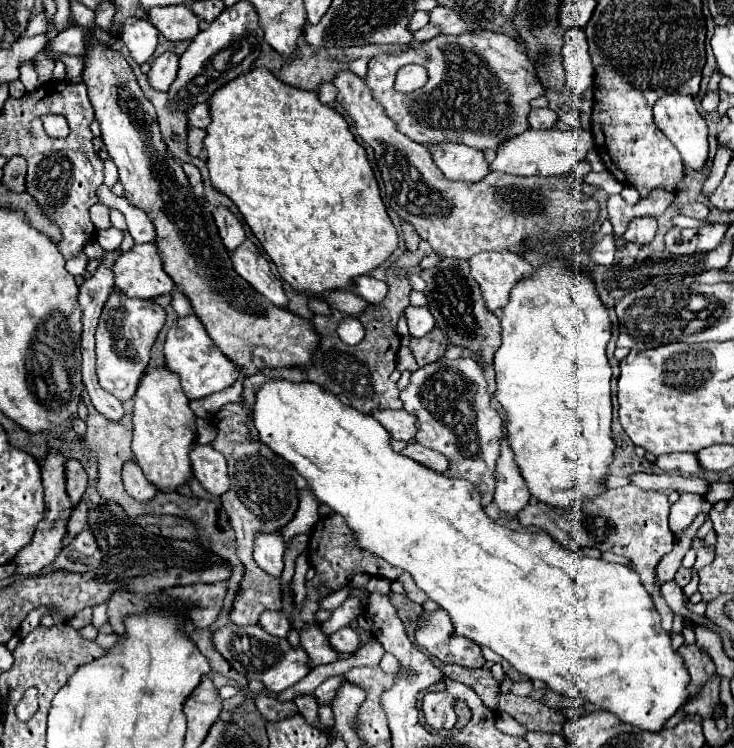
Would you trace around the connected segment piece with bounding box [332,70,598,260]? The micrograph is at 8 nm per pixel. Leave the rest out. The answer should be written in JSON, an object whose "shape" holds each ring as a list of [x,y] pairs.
{"shape":[[[336,72],[336,78],[332,84],[338,90],[336,102],[348,112],[348,116],[354,120],[356,132],[362,136],[362,140],[374,148],[376,164],[382,172],[384,188],[386,188],[386,204],[398,212],[398,216],[406,222],[410,222],[422,240],[428,240],[434,248],[434,252],[446,256],[446,258],[464,258],[474,256],[478,252],[494,250],[494,252],[522,252],[524,240],[536,238],[548,240],[558,236],[560,232],[572,232],[572,230],[584,230],[594,224],[598,216],[598,204],[592,198],[582,196],[580,192],[572,190],[574,186],[580,186],[584,182],[584,176],[590,172],[590,162],[584,158],[570,174],[570,178],[542,178],[542,176],[510,176],[502,172],[490,172],[482,182],[478,184],[464,184],[464,182],[452,182],[446,180],[444,174],[436,168],[430,150],[416,144],[414,140],[408,140],[402,132],[398,132],[396,124],[388,118],[384,108],[376,104],[376,98],[372,96],[372,90],[366,86],[366,82],[356,76],[354,72]]]}

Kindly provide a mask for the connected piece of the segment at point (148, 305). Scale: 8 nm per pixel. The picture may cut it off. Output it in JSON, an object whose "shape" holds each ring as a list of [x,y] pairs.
{"shape":[[[116,290],[110,294],[96,328],[96,372],[100,386],[106,392],[114,394],[122,402],[134,398],[138,380],[150,362],[150,348],[162,330],[164,320],[164,308],[156,306],[152,300],[128,298]]]}

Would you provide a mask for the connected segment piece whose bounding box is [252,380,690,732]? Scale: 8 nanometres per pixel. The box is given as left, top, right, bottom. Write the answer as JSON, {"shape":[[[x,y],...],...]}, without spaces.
{"shape":[[[268,380],[264,382],[258,392],[256,392],[256,402],[254,402],[254,426],[260,432],[262,444],[266,444],[274,454],[286,458],[298,474],[308,482],[310,492],[316,496],[318,502],[324,502],[330,506],[336,514],[344,516],[348,528],[352,530],[352,536],[356,540],[356,546],[366,552],[374,552],[374,556],[382,556],[382,560],[390,562],[396,568],[402,568],[408,572],[416,586],[428,594],[430,600],[434,600],[442,610],[448,612],[456,634],[474,640],[478,646],[488,646],[496,654],[500,654],[504,660],[508,660],[520,674],[526,674],[530,680],[544,680],[550,690],[568,694],[572,698],[582,698],[588,700],[596,706],[602,706],[608,712],[614,712],[622,722],[638,726],[642,730],[658,732],[662,724],[676,714],[680,706],[690,698],[688,696],[688,670],[684,668],[684,660],[678,652],[672,650],[670,646],[670,636],[660,628],[660,616],[652,604],[650,594],[644,590],[644,586],[638,580],[638,574],[622,564],[610,564],[600,558],[588,558],[584,554],[570,552],[568,548],[556,544],[548,534],[530,534],[530,532],[518,532],[508,526],[502,526],[494,520],[490,520],[480,504],[480,494],[474,488],[472,482],[460,480],[460,478],[448,478],[444,474],[438,474],[416,460],[398,454],[392,450],[392,436],[390,432],[380,426],[372,416],[366,416],[362,412],[356,412],[352,406],[342,404],[332,392],[324,392],[318,384],[312,382],[290,382],[290,380]]]}

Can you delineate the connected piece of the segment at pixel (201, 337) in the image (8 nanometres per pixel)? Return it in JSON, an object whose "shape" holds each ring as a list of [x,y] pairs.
{"shape":[[[196,314],[178,318],[178,322],[168,330],[164,356],[166,356],[166,366],[180,376],[188,400],[202,400],[244,378],[244,372],[240,372],[240,368],[236,368],[236,364],[232,364],[232,360],[228,360],[224,352],[220,352],[220,348],[216,348],[216,344],[208,336],[206,328],[202,326]]]}

